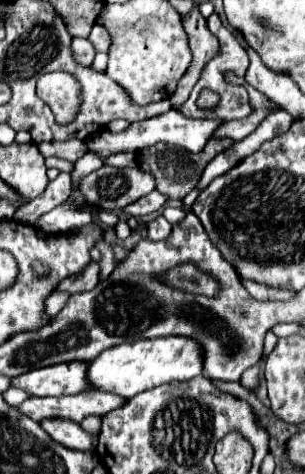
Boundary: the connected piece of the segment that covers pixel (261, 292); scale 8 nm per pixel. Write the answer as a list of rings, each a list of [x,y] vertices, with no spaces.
[[[240,279],[240,283],[246,287],[246,291],[258,299],[258,301],[266,301],[266,299],[276,299],[280,297],[280,293],[286,293],[286,291],[278,291],[278,289],[272,289],[272,287],[266,287],[266,285],[260,285],[256,281],[246,281],[246,279]]]

